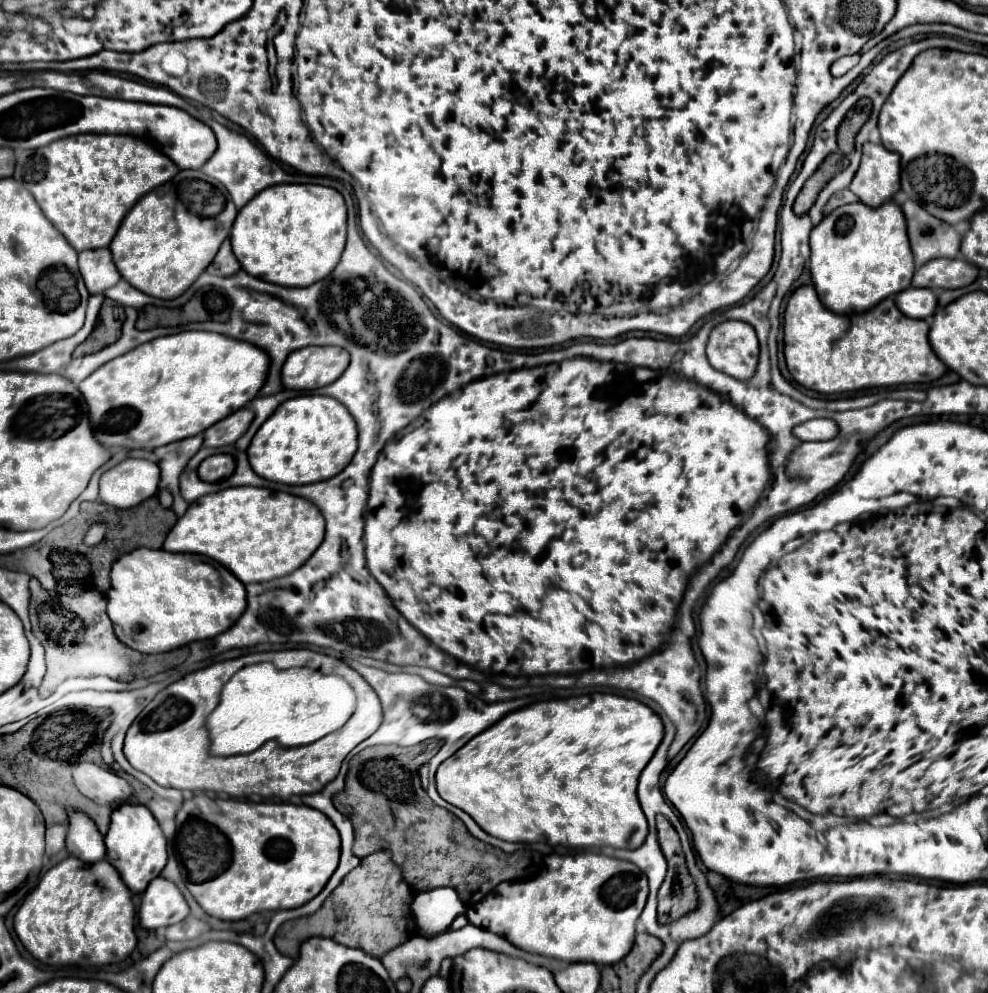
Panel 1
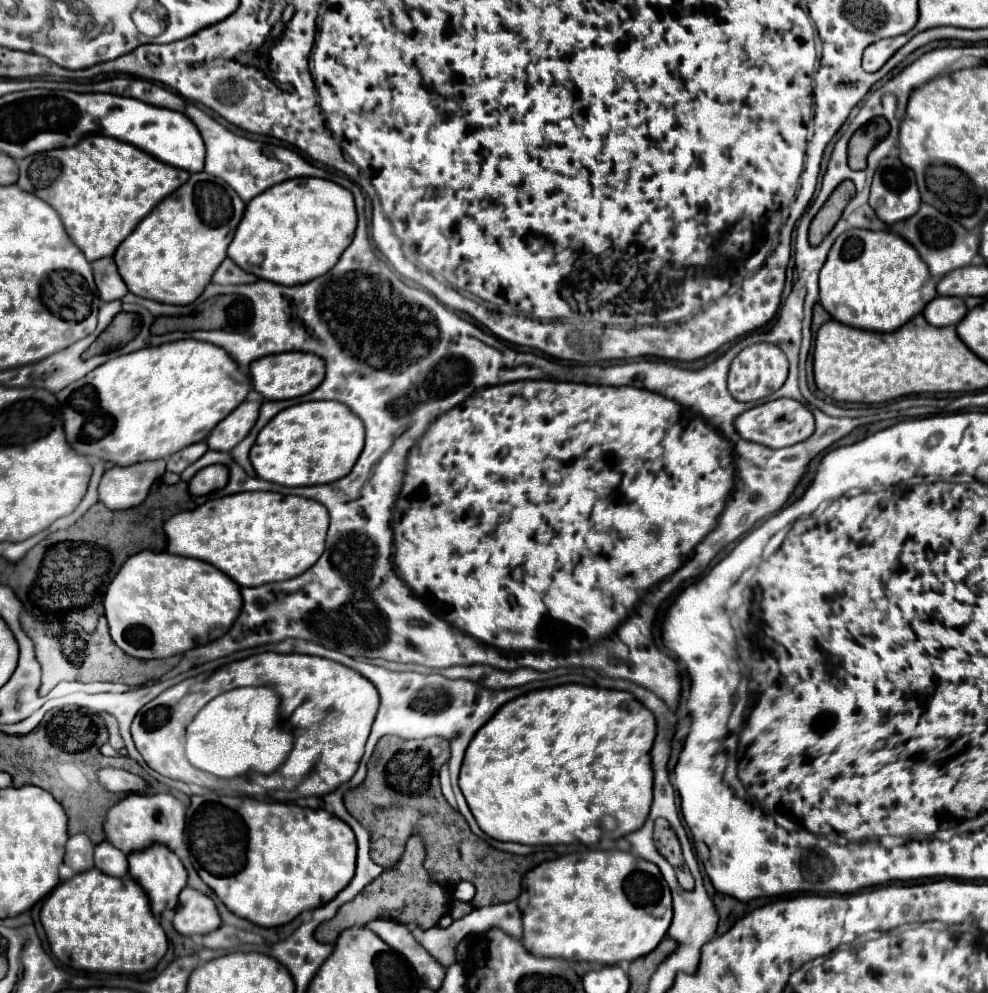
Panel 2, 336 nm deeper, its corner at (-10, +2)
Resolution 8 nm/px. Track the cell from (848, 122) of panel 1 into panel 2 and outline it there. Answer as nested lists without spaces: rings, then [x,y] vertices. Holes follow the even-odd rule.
[[[874,118],[856,134],[850,138],[848,144],[848,166],[852,170],[864,170],[866,168],[866,156],[884,136],[888,134],[888,122],[884,118]]]

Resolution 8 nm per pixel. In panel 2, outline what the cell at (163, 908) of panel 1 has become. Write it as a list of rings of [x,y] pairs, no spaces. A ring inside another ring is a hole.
[[[186,886],[180,892],[180,900],[178,900],[172,924],[176,932],[184,936],[208,934],[220,926],[220,916],[212,898]]]

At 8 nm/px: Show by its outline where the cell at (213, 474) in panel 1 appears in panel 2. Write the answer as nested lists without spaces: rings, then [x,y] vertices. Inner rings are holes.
[[[208,466],[194,474],[190,480],[190,492],[196,496],[222,490],[228,484],[228,466]]]

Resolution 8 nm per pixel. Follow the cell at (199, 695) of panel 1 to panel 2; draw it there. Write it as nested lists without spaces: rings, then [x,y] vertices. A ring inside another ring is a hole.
[[[262,652],[246,660],[232,662],[210,674],[188,678],[158,698],[148,702],[132,722],[132,738],[144,762],[162,776],[180,782],[200,784],[212,790],[212,776],[194,768],[184,756],[184,734],[194,716],[212,698],[242,686],[274,686],[282,698],[280,714],[288,718],[294,732],[294,746],[286,762],[272,774],[246,774],[238,780],[240,790],[248,796],[262,796],[268,800],[296,800],[308,796],[324,796],[348,782],[358,770],[364,754],[364,744],[370,736],[376,706],[380,706],[378,690],[356,670],[320,656],[306,654],[276,654]]]

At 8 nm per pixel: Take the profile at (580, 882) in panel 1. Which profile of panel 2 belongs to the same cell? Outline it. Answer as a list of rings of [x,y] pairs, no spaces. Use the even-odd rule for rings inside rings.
[[[586,850],[586,852],[576,852],[576,854],[568,854],[556,860],[548,860],[538,864],[536,868],[532,868],[528,874],[524,874],[522,878],[522,894],[518,896],[518,906],[522,912],[522,926],[524,926],[524,936],[522,936],[522,946],[536,956],[546,956],[546,958],[564,958],[564,960],[576,960],[576,962],[600,962],[600,964],[618,964],[622,960],[636,960],[644,954],[648,954],[650,950],[656,948],[656,944],[660,944],[660,940],[664,938],[670,920],[672,920],[672,898],[670,898],[670,890],[668,884],[664,882],[660,870],[642,858],[634,858],[634,854],[630,852],[622,852],[622,850]]]

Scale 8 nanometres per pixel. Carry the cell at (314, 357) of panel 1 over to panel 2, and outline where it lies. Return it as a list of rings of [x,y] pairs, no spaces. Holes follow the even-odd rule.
[[[282,352],[252,362],[250,374],[252,374],[254,390],[260,392],[266,400],[288,400],[288,398],[304,396],[312,392],[316,386],[320,386],[326,374],[326,362],[310,352]]]

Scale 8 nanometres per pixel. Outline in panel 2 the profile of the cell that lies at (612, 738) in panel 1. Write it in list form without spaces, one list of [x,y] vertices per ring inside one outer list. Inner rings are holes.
[[[562,684],[532,690],[506,702],[472,738],[458,786],[484,834],[518,844],[598,844],[604,836],[602,818],[612,816],[616,830],[608,838],[622,838],[638,830],[652,804],[652,738],[656,720],[630,692],[604,690],[582,684]]]

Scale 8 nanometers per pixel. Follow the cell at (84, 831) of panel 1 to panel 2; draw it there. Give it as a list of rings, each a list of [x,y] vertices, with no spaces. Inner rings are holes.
[[[100,842],[94,848],[94,866],[108,876],[122,878],[128,874],[128,860],[126,854],[114,848],[110,842]]]

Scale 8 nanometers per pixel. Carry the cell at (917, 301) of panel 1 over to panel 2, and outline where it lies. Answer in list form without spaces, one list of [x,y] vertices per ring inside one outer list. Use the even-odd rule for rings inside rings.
[[[936,296],[926,304],[922,314],[932,326],[950,326],[950,324],[958,324],[966,312],[968,308],[962,298]]]

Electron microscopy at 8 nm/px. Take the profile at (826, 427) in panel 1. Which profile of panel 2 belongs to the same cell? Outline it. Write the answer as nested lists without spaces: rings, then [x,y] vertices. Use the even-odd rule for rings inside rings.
[[[780,398],[780,400],[772,400],[772,402],[766,402],[766,404],[754,406],[754,408],[746,410],[744,414],[740,414],[736,418],[736,430],[746,440],[764,444],[768,448],[784,448],[784,446],[798,444],[798,442],[802,442],[802,440],[806,440],[814,434],[814,416],[798,400]]]

